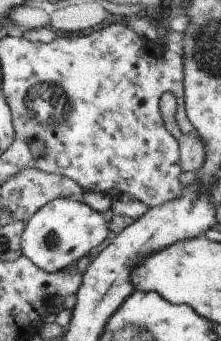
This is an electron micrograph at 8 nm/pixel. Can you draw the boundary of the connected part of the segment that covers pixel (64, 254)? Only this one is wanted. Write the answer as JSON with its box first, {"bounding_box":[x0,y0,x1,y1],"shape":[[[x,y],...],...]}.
{"bounding_box":[19,198,107,274],"shape":[[[56,198],[46,202],[27,220],[19,237],[21,255],[27,257],[39,270],[53,274],[79,258],[89,254],[107,238],[107,221],[102,214],[90,209],[81,199]]]}

